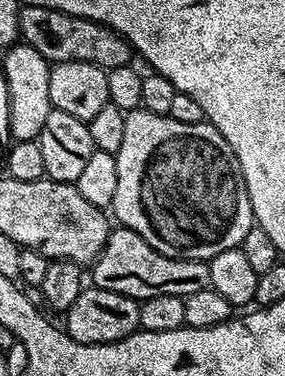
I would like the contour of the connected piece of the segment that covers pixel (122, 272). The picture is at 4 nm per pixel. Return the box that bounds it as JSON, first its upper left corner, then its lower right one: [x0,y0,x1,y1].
[91,227,211,302]

